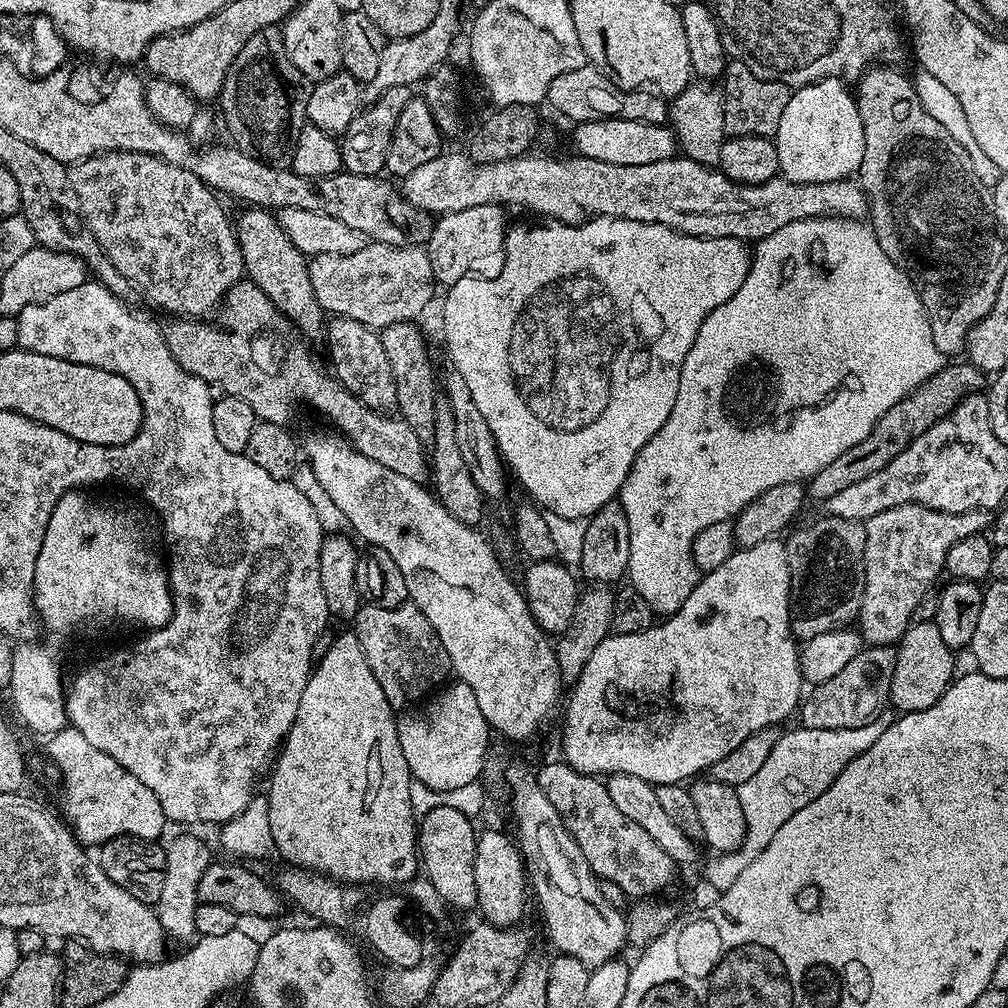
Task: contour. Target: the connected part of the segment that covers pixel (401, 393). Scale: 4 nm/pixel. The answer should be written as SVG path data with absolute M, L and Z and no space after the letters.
M408 321L394 322L379 329L382 347L390 362L390 371L394 374L394 390L398 390L396 408L400 419L418 434L425 446L431 445L434 438L434 418L438 403L438 384L432 381L432 372L428 369L428 360L424 357L424 336L420 333L419 323Z

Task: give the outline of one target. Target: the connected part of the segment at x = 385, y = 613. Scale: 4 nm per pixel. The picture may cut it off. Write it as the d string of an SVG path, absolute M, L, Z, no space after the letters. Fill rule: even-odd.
M411 602L396 608L361 603L354 619L354 631L362 646L362 654L366 654L366 662L370 662L370 670L374 670L374 678L378 678L378 686L382 686L382 694L386 694L393 710L403 709L409 702L423 701L449 679L446 650L434 626L426 622L426 614L422 614L422 610L415 608Z

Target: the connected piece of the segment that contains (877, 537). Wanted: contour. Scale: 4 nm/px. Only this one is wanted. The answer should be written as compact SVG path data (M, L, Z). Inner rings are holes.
M907 504L882 510L882 514L874 514L874 518L863 521L866 550L858 631L865 645L892 646L899 641L900 635L912 623L912 615L923 596L941 579L939 576L944 572L950 546L962 542L962 538L981 535L989 527L988 516L984 510L939 512L921 504Z

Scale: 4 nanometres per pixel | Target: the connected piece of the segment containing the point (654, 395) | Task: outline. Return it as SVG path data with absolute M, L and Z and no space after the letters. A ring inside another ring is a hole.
M597 216L584 221L583 224L561 224L559 222L536 223L540 224L513 223L509 227L508 236L504 240L502 263L498 271L491 278L477 278L478 280L475 280L475 278L469 275L450 285L447 289L448 297L444 300L444 340L448 343L448 356L452 359L451 367L464 379L466 386L470 386L470 394L474 397L474 406L478 406L482 418L486 418L486 426L490 426L490 430L494 434L494 442L498 446L500 455L504 457L505 465L510 469L515 483L517 480L533 496L529 497L544 512L553 512L570 522L576 522L576 520L584 522L587 521L588 517L593 516L595 512L602 510L602 506L606 506L606 502L619 497L620 488L626 482L626 474L630 474L630 466L634 466L634 458L640 453L642 446L646 446L646 442L650 442L650 438L654 438L654 434L658 434L658 430L662 430L662 425L666 423L666 418L670 418L670 410L674 410L674 398L678 398L678 382L680 381L679 364L686 362L686 354L690 354L690 346L694 346L694 338L698 338L698 330L702 328L702 322L706 322L709 314L718 306L722 306L722 302L726 302L730 298L734 298L734 294L738 294L738 286L742 282L746 282L746 274L752 265L752 257L749 245L738 238L730 238L729 236L726 238L687 236L684 232L676 232L672 228L667 228L661 224L645 225L642 222L619 220L618 218L610 218L609 216Z

